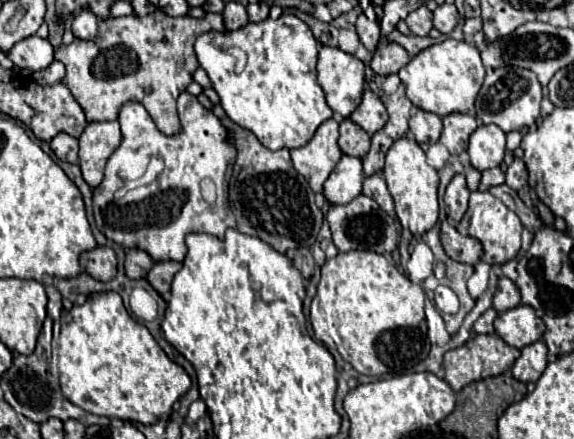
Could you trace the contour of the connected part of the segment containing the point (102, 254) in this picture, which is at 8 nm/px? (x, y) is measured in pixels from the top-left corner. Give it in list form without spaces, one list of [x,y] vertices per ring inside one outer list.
[[[96,246],[80,256],[80,264],[84,272],[88,272],[94,280],[108,282],[116,276],[116,254],[112,248]]]

